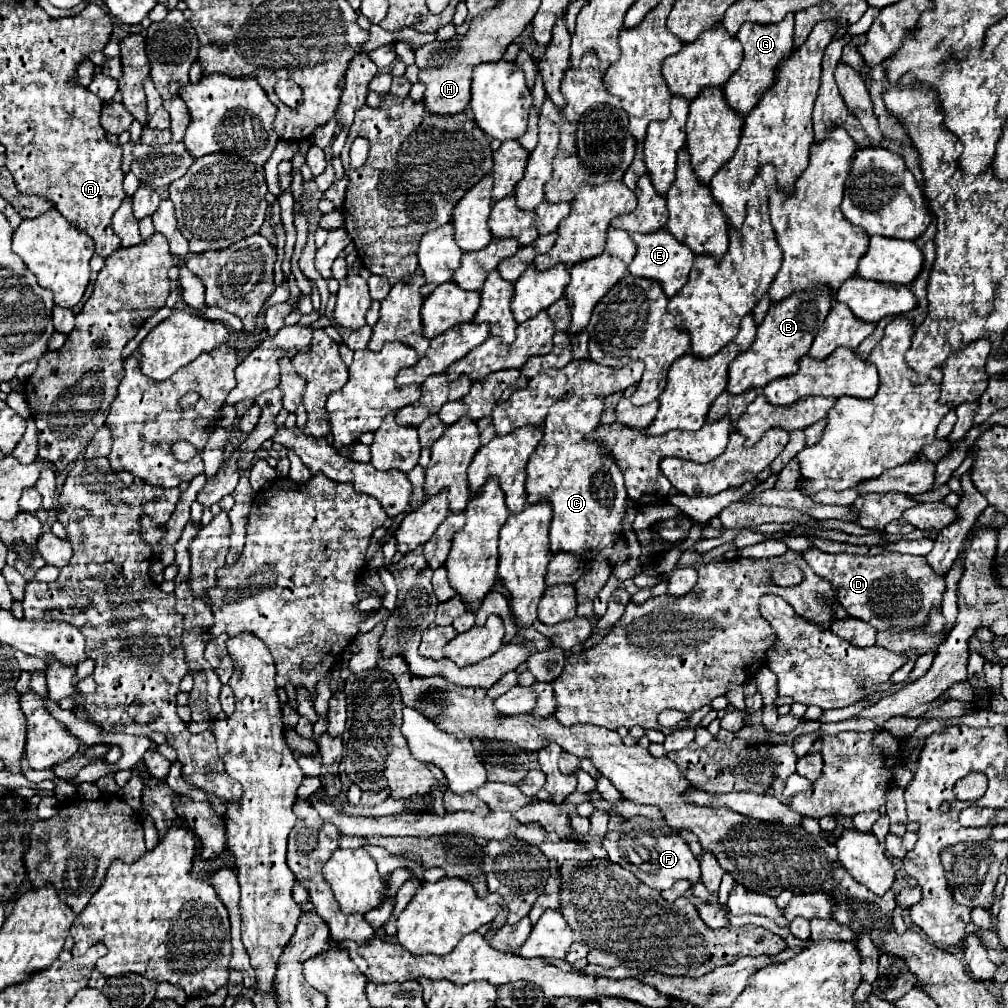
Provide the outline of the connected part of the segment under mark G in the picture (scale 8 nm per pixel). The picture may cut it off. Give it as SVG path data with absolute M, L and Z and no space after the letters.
M786 14L782 22L778 24L756 24L756 22L744 22L738 30L738 40L744 48L744 58L740 68L728 78L724 84L724 96L728 104L738 110L742 116L746 116L756 102L762 98L762 94L772 86L774 82L774 70L782 58L786 58L794 48L794 14Z

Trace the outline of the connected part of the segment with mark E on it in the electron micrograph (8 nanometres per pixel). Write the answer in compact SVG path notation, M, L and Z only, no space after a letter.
M666 228L656 230L652 234L632 234L632 240L636 242L638 250L636 250L636 256L634 256L632 264L628 266L628 272L634 274L634 276L644 276L644 278L658 280L668 298L672 294L676 294L688 280L688 274L690 274L690 268L692 268L692 260L694 260L692 250L688 250L688 246L684 246L672 234L668 234Z

